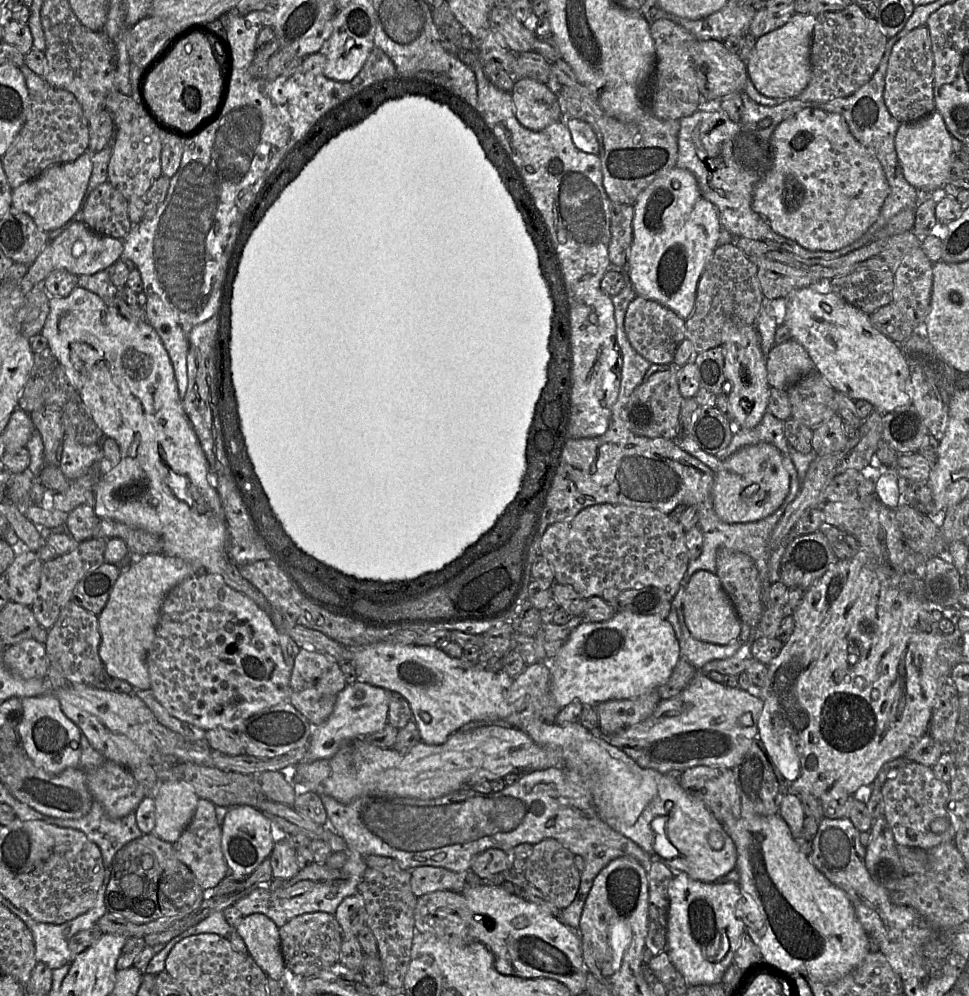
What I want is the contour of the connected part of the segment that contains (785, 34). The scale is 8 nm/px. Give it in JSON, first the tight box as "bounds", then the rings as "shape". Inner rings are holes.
{"bounds":[746,13,816,99],"shape":[[[795,13],[782,27],[757,38],[746,62],[748,78],[762,95],[774,99],[794,99],[809,84],[812,71],[811,43],[816,16]]]}

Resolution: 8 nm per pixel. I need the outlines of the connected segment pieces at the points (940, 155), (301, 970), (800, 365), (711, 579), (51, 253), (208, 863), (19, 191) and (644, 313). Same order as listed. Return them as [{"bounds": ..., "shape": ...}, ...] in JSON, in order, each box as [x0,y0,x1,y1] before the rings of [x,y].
[{"bounds":[895,111,952,193],"shape":[[[933,111],[922,119],[900,124],[895,136],[895,148],[905,179],[920,193],[943,193],[943,186],[948,183],[952,173],[952,135],[948,131],[943,117],[938,111]]]},{"bounds":[279,912,343,980],"shape":[[[313,912],[297,916],[279,928],[279,935],[281,953],[285,962],[286,972],[292,978],[304,980],[306,978],[315,977],[321,970],[332,966],[340,960],[343,931],[332,914]]]},{"bounds":[766,340,815,389],"shape":[[[794,340],[775,345],[766,358],[767,380],[770,387],[787,389],[815,370],[805,348]]]},{"bounds":[683,570,742,644],"shape":[[[698,570],[692,575],[684,593],[683,612],[694,638],[714,644],[729,644],[739,640],[742,623],[715,573]]]},{"bounds":[16,221,123,295],"shape":[[[83,221],[71,224],[58,237],[49,240],[36,260],[29,265],[27,273],[16,283],[16,290],[26,295],[37,283],[43,282],[54,270],[67,270],[80,275],[92,275],[106,270],[119,259],[123,253],[123,241],[113,237],[99,235],[91,231]]]},{"bounds":[173,798,229,890],"shape":[[[200,798],[191,822],[173,844],[176,856],[191,870],[203,890],[214,888],[229,873],[221,848],[222,831],[215,807],[210,800]]]},{"bounds":[12,151,92,232],"shape":[[[87,151],[72,162],[53,165],[38,177],[13,189],[12,207],[29,215],[36,226],[44,232],[63,226],[80,208],[92,173],[91,154]]]},{"bounds":[624,296,686,364],"shape":[[[641,296],[630,302],[624,328],[632,347],[651,364],[671,364],[678,345],[686,337],[684,319],[662,304]]]}]

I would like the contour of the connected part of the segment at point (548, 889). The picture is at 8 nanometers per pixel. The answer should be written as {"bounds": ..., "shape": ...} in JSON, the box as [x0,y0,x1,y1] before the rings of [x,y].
{"bounds":[524,839,581,909],"shape":[[[545,839],[533,846],[526,859],[524,871],[527,881],[550,898],[560,909],[568,907],[576,897],[580,885],[581,872],[574,864],[575,855],[554,839]]]}

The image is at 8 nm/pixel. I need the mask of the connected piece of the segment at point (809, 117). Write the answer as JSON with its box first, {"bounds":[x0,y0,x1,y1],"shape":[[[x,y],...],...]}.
{"bounds":[752,108,890,251],"shape":[[[805,108],[778,124],[770,143],[773,156],[772,165],[754,189],[752,209],[767,220],[775,233],[795,241],[810,251],[836,251],[859,239],[878,219],[885,199],[890,192],[888,181],[877,157],[854,138],[843,116],[818,108]]]}

